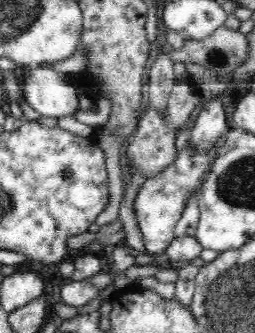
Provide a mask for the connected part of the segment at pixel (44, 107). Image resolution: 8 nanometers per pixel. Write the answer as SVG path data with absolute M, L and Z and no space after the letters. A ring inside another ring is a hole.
M47 67L30 69L23 81L21 99L45 117L65 117L80 109L78 96L68 76Z

